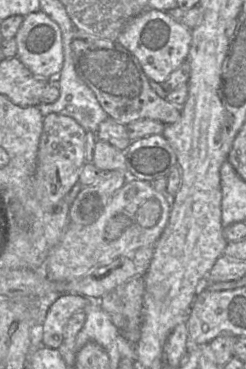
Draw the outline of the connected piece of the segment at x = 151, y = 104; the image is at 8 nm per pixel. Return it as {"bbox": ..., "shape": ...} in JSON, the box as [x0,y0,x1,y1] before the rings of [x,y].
{"bbox":[71,25,182,126],"shape":[[[74,25],[71,49],[77,75],[94,92],[108,117],[124,126],[140,119],[160,121],[165,125],[180,119],[182,106],[167,102],[153,91],[138,59],[117,40],[88,35]]]}

